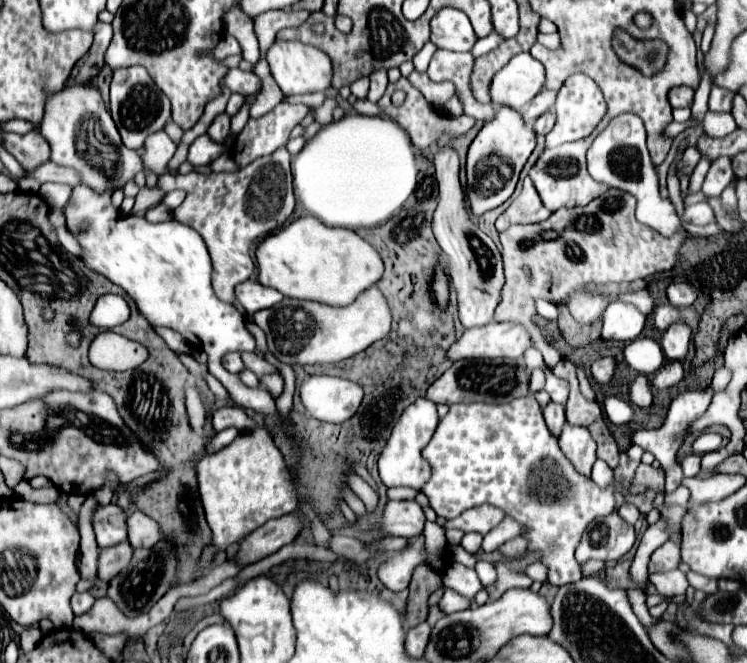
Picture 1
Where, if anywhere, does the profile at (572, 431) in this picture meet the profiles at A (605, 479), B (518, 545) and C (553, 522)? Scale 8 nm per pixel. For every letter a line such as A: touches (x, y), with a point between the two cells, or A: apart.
A: touches (592, 467)
B: apart
C: touches (570, 461)

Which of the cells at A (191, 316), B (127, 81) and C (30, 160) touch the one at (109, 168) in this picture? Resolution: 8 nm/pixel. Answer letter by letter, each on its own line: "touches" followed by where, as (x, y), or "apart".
A: touches (94, 188)
B: touches (118, 131)
C: touches (47, 142)

